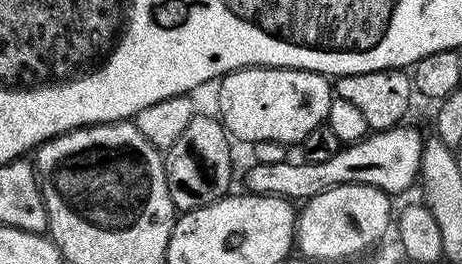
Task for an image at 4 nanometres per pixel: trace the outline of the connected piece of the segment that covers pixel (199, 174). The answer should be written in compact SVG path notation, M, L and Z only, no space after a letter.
M194 114L192 121L189 122L189 128L184 133L184 138L187 143L189 139L189 147L178 146L170 154L174 154L170 159L168 156L168 166L165 168L171 201L178 212L194 211L217 199L225 198L230 190L229 178L233 175L233 155L229 152L231 135L220 118L212 119L209 115Z

